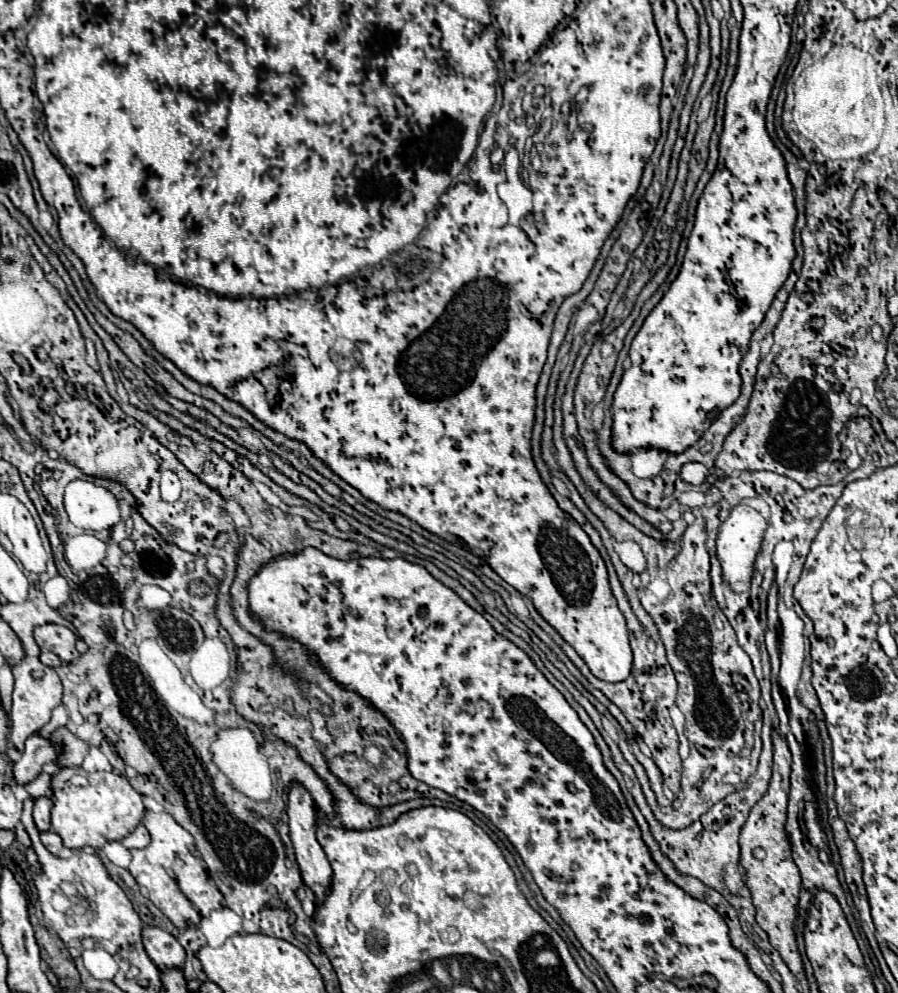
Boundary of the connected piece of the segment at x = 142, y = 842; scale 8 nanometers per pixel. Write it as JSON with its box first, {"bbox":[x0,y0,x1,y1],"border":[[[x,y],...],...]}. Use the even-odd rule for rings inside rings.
{"bbox":[122,825,150,849],"border":[[[138,825],[128,837],[122,839],[122,845],[128,849],[144,849],[150,843],[150,833],[146,831],[144,825]]]}

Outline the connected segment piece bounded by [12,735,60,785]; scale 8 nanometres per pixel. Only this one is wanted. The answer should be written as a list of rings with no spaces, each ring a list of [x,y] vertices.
[[[32,735],[26,741],[26,749],[22,751],[22,757],[14,763],[12,773],[14,773],[14,783],[16,785],[28,785],[40,775],[42,765],[56,761],[58,757],[58,747],[50,743],[48,739],[40,735]]]

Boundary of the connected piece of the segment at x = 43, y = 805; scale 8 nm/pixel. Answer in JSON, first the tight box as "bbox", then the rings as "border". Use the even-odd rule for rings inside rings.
{"bbox":[34,797,52,831],"border":[[[40,797],[34,801],[34,825],[38,831],[50,831],[50,809],[52,801],[48,797]]]}

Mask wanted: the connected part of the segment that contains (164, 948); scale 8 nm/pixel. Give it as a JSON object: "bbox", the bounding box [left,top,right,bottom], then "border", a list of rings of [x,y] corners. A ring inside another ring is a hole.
{"bbox":[142,925,186,969],"border":[[[144,925],[142,927],[142,943],[146,949],[146,955],[162,969],[164,967],[182,967],[186,953],[184,947],[168,933],[162,931],[160,927],[154,925]]]}

